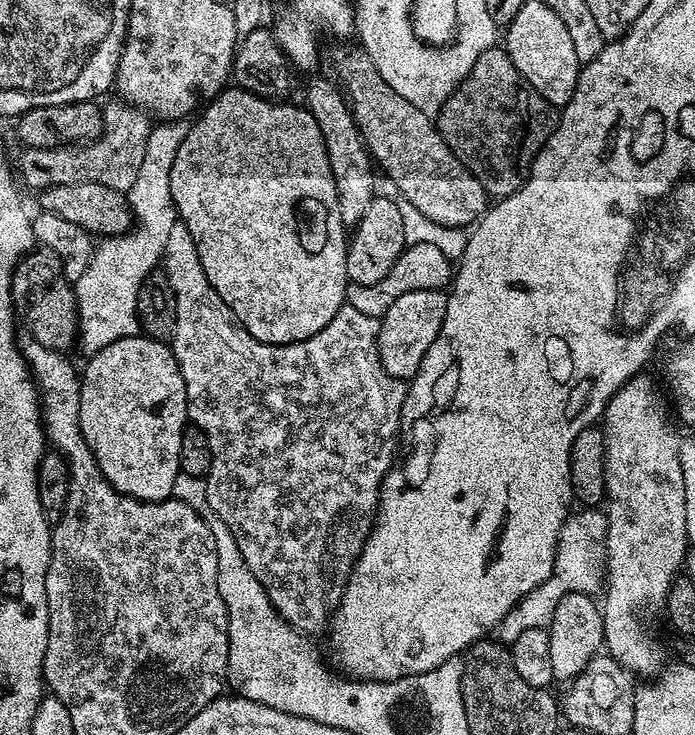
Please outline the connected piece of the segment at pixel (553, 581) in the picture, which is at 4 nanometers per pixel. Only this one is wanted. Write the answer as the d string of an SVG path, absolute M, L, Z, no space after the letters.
M588 506L584 512L573 511L564 519L564 525L560 531L560 537L556 543L556 557L554 558L554 570L542 586L538 586L530 594L526 594L513 608L502 618L498 625L499 643L510 646L518 634L527 628L547 628L552 621L554 606L566 594L571 592L586 592L596 594L601 591L602 577L606 572L606 549L600 541L600 510Z

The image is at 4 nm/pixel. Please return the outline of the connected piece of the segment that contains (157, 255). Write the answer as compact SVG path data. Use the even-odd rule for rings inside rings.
M188 118L160 122L153 127L146 142L146 154L142 154L142 167L138 169L138 178L134 181L134 186L130 186L130 190L126 193L134 227L120 235L101 239L92 249L92 257L88 260L82 278L74 281L77 325L84 326L88 320L88 332L81 331L78 336L78 348L81 348L84 354L97 352L110 346L110 342L118 342L118 338L135 336L140 332L140 323L136 317L138 290L144 285L147 276L151 272L157 271L158 265L163 261L166 237L178 222L176 207L170 194L170 166L174 166L178 146L182 146L182 142L191 128L192 120Z

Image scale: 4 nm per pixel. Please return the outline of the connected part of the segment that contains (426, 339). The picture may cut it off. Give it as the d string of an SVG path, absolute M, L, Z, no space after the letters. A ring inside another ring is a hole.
M438 288L410 290L410 294L394 298L390 310L386 310L386 314L379 317L378 354L382 358L386 374L396 380L411 381L418 366L422 366L422 358L426 358L426 350L430 350L430 342L434 342L434 338L438 338L438 330L442 330L447 301L448 292Z

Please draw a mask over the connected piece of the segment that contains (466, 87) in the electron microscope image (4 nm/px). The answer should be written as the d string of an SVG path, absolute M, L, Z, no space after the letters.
M493 46L476 59L472 67L472 73L464 78L461 84L450 94L450 98L435 117L434 123L439 128L446 146L482 182L482 186L488 191L489 197L503 198L514 194L528 177L528 171L532 169L534 158L542 150L544 143L550 138L550 134L556 128L558 119L557 109L538 94L518 74L514 62L510 62L508 53L503 47Z

